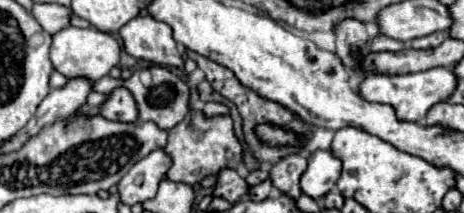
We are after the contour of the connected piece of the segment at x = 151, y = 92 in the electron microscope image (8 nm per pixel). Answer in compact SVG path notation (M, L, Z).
M152 66L150 68L150 74L152 74L152 86L142 86L140 78L138 78L138 72L132 74L130 80L126 82L114 82L116 86L124 86L132 92L136 104L138 104L138 112L140 112L140 120L142 122L154 122L158 128L162 130L172 130L186 114L188 114L188 96L190 96L190 90L188 90L188 84L172 70L168 68L162 68L162 66Z

